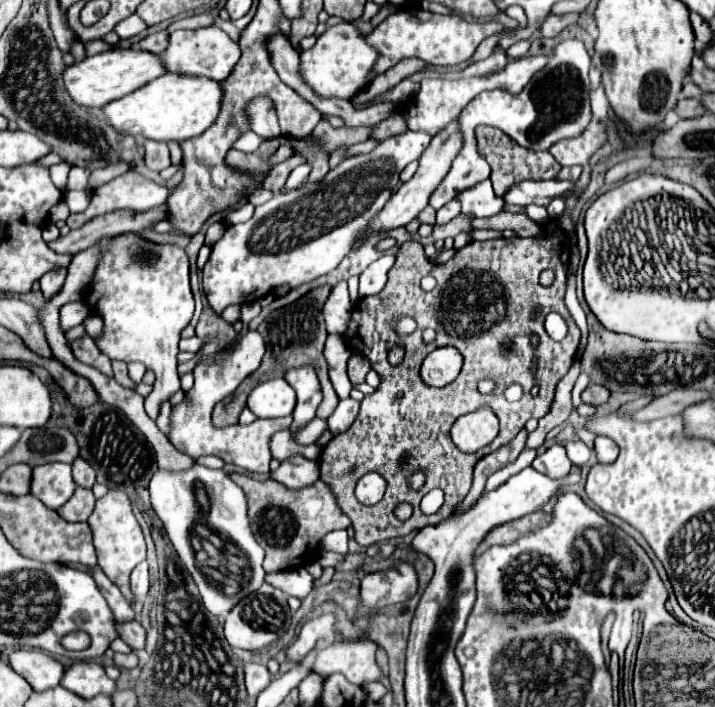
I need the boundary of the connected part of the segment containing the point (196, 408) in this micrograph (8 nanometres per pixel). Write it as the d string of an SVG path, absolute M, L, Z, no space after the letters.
M249 331L231 351L219 351L213 361L201 363L193 369L195 385L187 391L187 399L173 407L171 411L171 429L167 439L175 449L181 453L187 453L193 459L199 459L201 455L217 455L225 463L233 463L237 467L243 467L253 473L269 473L271 463L271 451L269 441L277 431L289 429L293 422L293 416L273 417L271 419L256 419L249 425L231 425L231 427L215 427L211 421L213 407L229 397L241 381L259 369L261 359L265 355L265 341L257 331Z

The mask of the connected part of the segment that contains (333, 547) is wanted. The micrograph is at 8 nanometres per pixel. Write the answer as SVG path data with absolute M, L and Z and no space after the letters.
M331 531L321 539L321 549L335 551L335 553L347 553L347 531Z

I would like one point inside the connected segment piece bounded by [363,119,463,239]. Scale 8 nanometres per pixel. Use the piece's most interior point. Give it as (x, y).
(413, 196)

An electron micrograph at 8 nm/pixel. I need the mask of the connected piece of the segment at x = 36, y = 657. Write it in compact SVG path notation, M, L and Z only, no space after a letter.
M13 651L9 665L25 677L33 691L47 691L61 683L65 667L41 651Z

